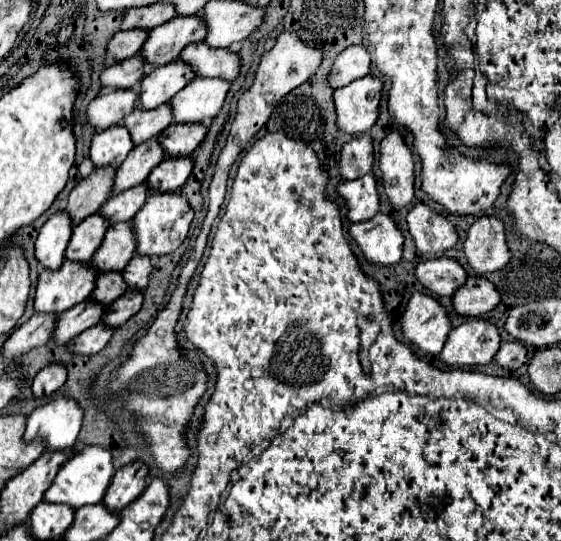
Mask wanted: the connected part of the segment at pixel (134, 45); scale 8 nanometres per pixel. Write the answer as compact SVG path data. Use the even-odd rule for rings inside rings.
M126 30L126 32L116 32L112 36L112 40L106 46L106 56L114 58L116 62L126 60L136 56L136 52L140 50L140 46L146 40L146 30Z

